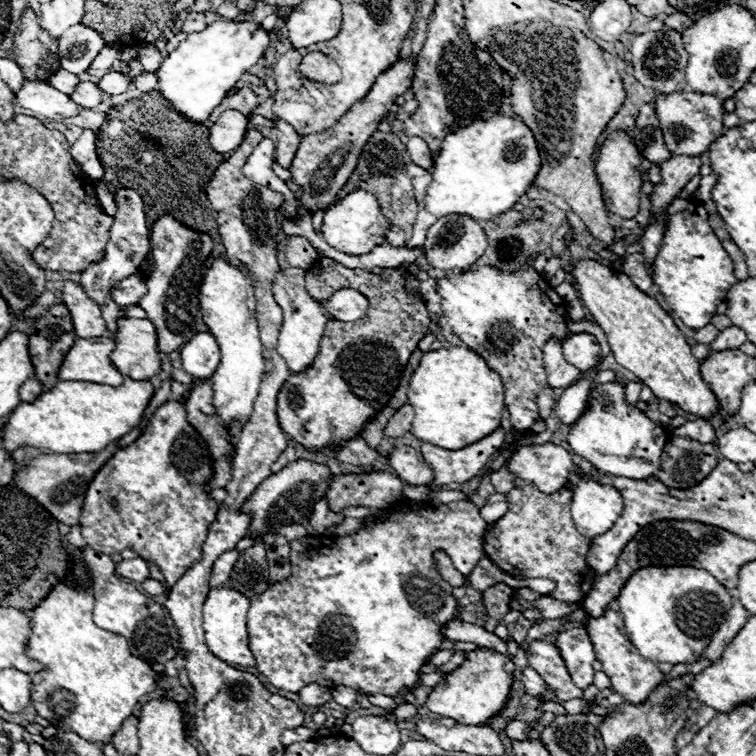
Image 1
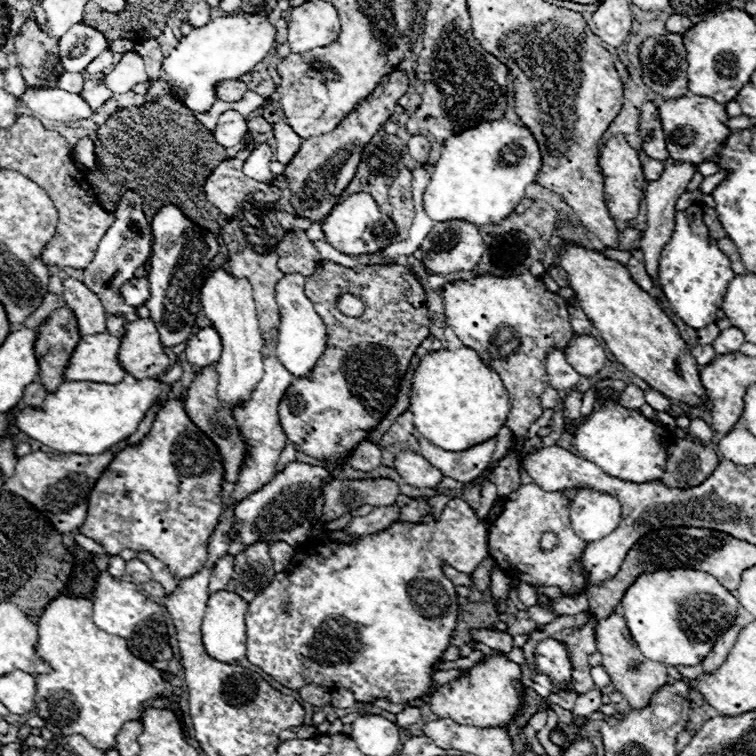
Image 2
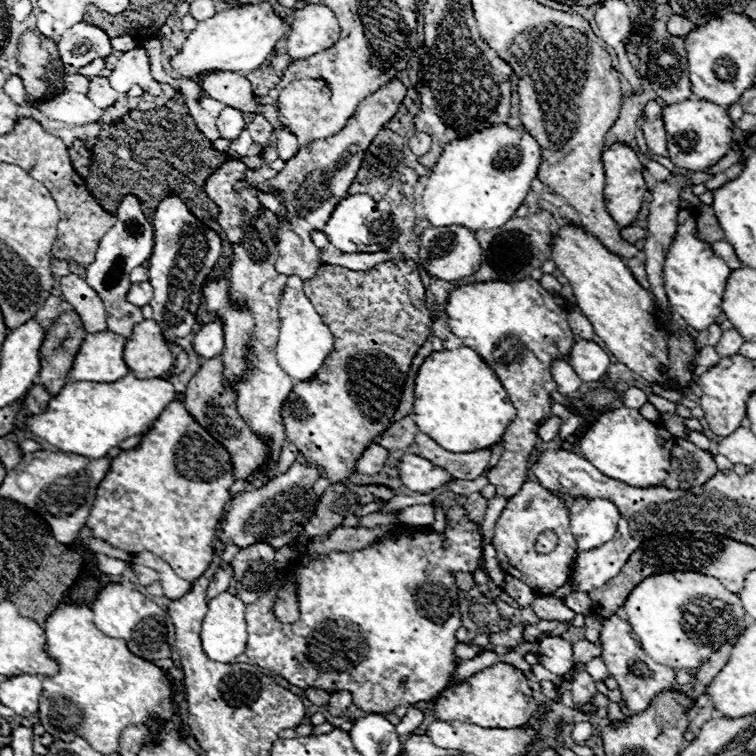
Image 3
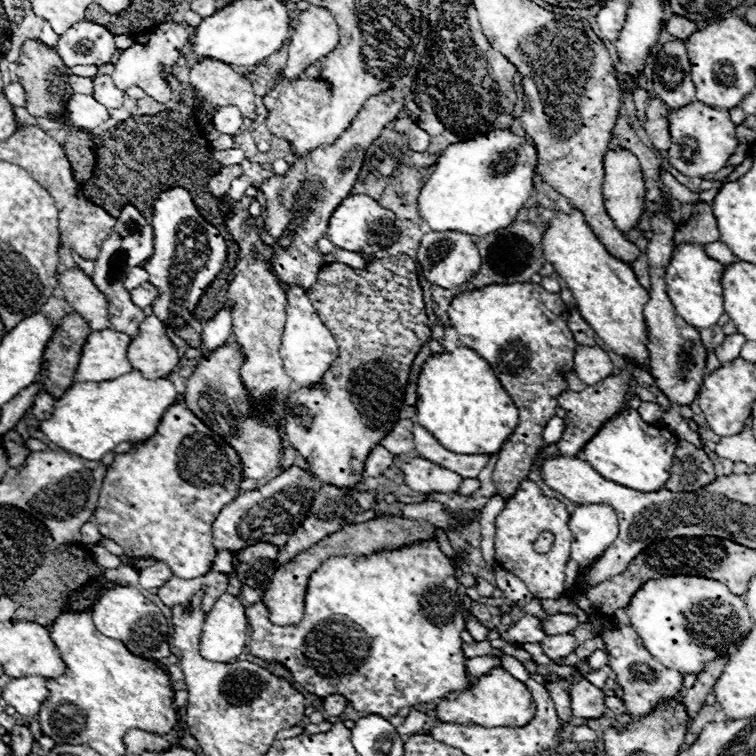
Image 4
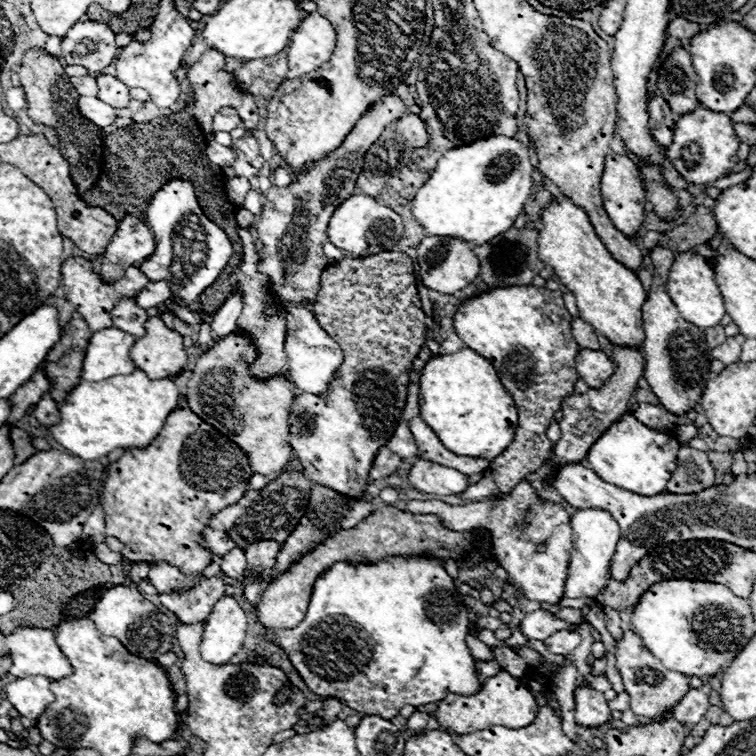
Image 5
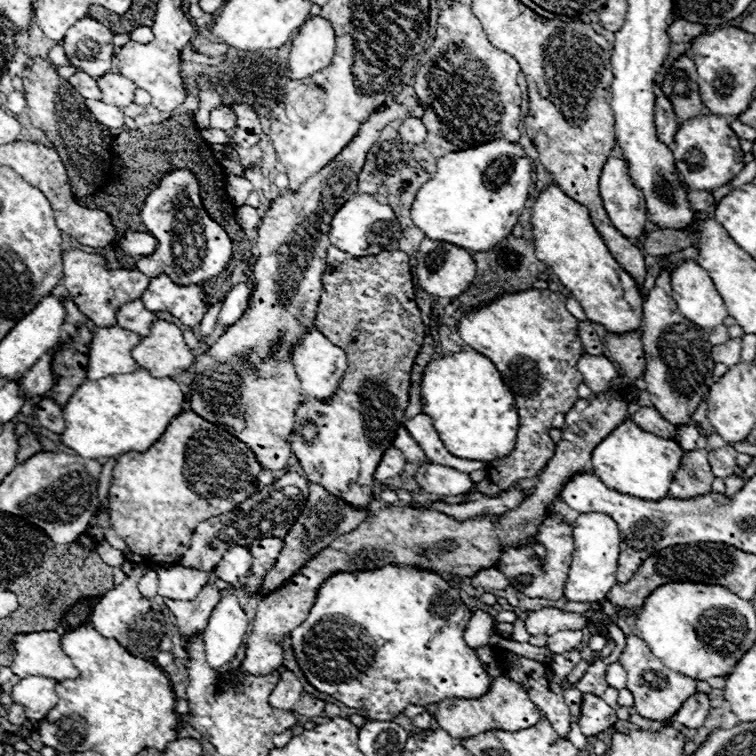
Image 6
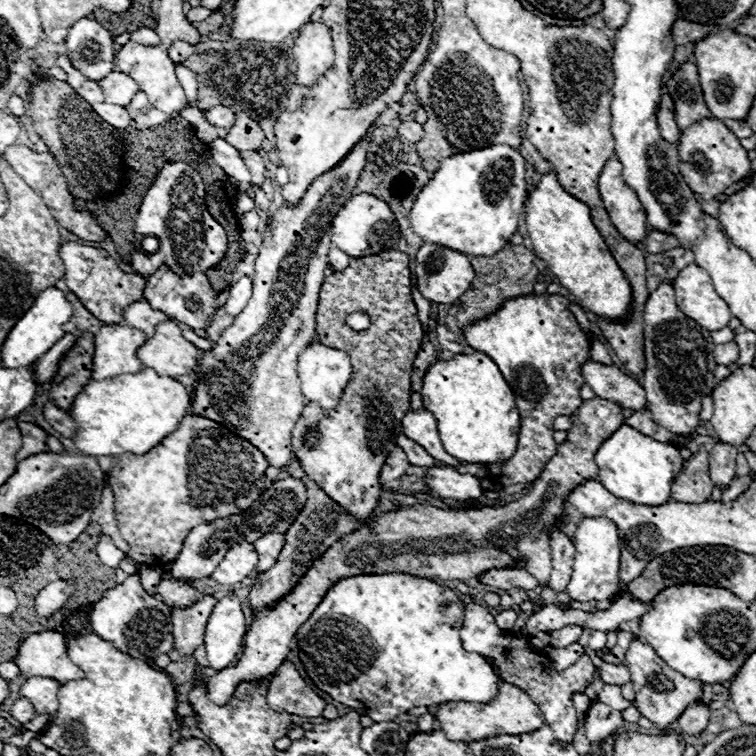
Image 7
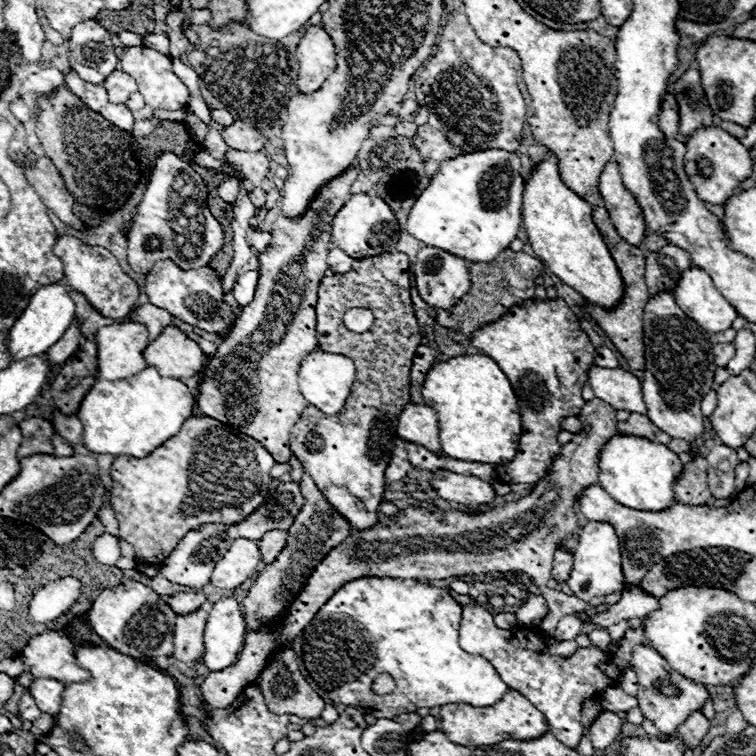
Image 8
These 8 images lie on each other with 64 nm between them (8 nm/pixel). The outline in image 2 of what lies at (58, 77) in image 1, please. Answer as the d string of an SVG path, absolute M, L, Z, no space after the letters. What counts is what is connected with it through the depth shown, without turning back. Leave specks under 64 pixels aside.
M64 72L60 76L60 80L58 80L58 88L80 94L82 88L84 88L84 78L82 78L82 74L68 74L68 72Z

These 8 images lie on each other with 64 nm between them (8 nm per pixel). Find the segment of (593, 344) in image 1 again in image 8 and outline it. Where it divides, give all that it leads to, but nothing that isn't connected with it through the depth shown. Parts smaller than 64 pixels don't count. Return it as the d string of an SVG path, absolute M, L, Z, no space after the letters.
M592 366L588 372L588 384L592 386L596 398L614 406L614 410L646 414L642 384L634 374L622 368Z

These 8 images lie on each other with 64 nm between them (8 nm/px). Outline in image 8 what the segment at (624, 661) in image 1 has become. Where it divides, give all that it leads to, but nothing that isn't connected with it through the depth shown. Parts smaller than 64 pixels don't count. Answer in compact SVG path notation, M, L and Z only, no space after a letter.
M638 646L632 654L632 670L638 676L638 706L642 714L656 724L662 734L674 734L676 728L692 714L702 712L702 706L710 698L704 684L696 684L678 672L674 672L668 662L650 646Z

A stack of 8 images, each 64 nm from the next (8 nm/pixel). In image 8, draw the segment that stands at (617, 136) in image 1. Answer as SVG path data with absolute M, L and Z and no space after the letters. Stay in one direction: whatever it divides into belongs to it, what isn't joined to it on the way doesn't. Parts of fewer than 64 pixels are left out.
M610 162L602 170L600 194L604 198L606 210L612 218L616 232L620 232L620 236L632 246L642 244L642 240L646 238L646 222L634 196L622 184L620 168L616 162Z

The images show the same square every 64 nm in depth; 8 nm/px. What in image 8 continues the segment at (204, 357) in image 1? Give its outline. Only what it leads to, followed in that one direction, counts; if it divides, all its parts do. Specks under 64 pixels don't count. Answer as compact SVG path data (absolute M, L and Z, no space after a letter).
M258 268L250 270L250 272L244 272L244 274L238 276L238 280L234 284L234 290L232 290L238 306L246 306L248 302L252 302L258 278L260 278L260 270Z

